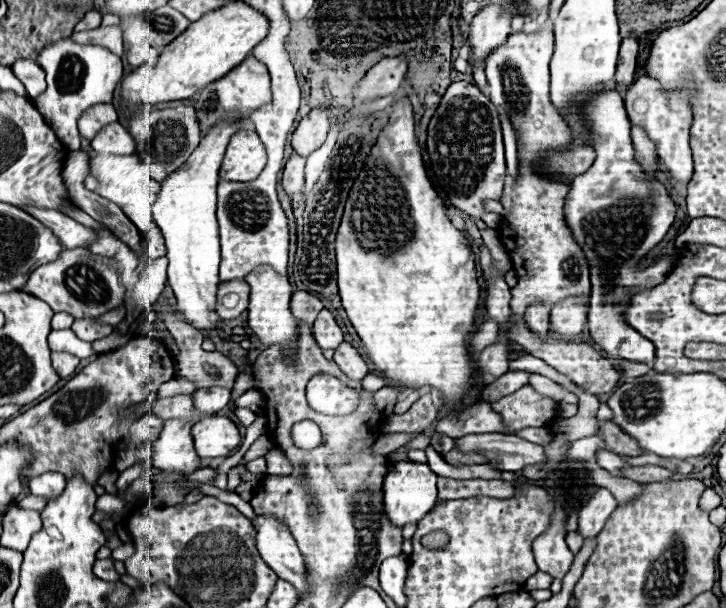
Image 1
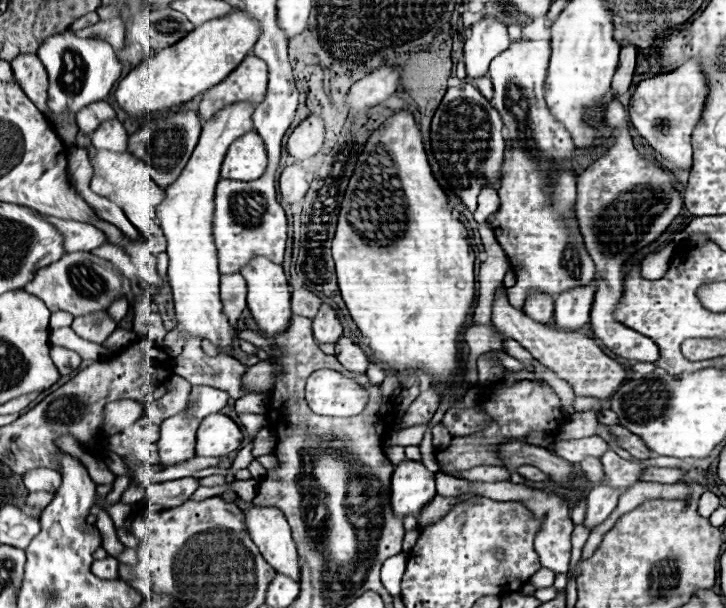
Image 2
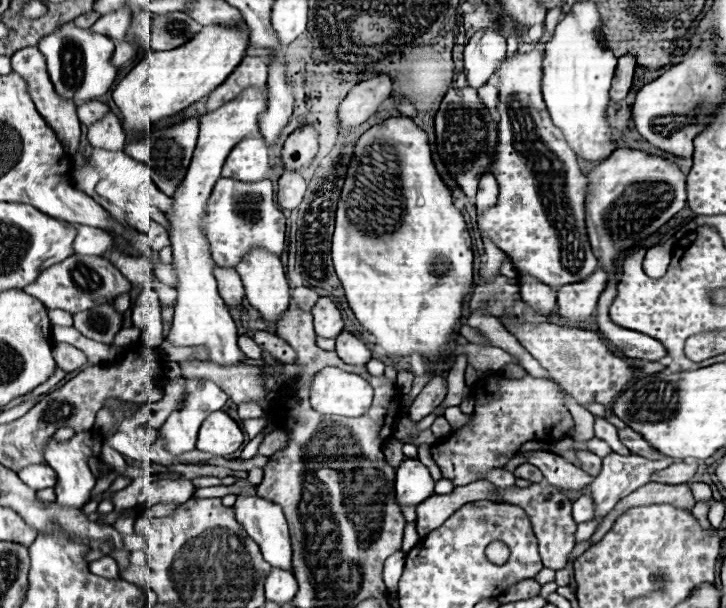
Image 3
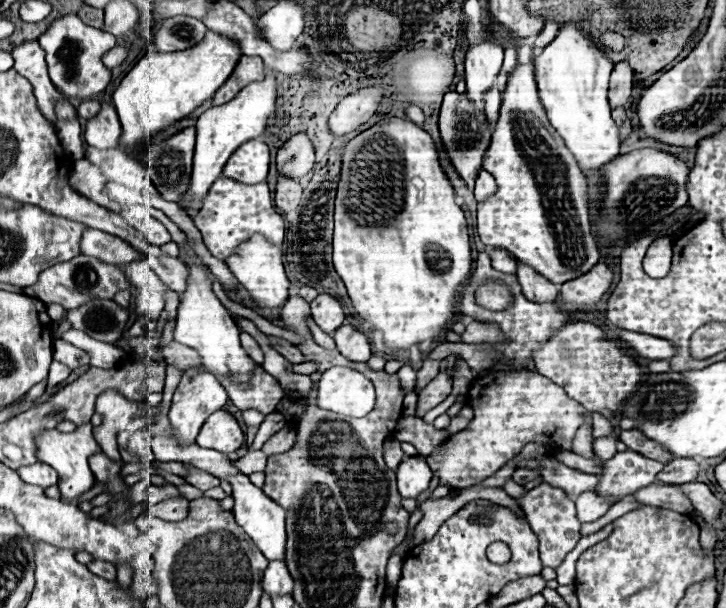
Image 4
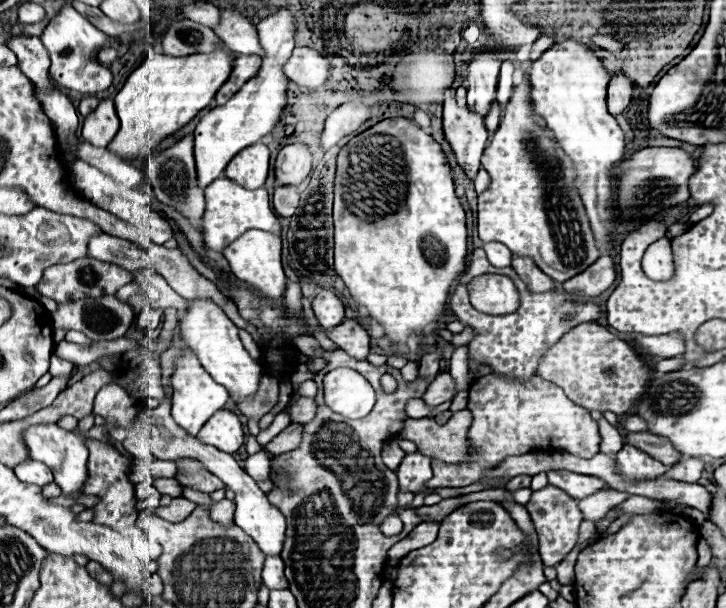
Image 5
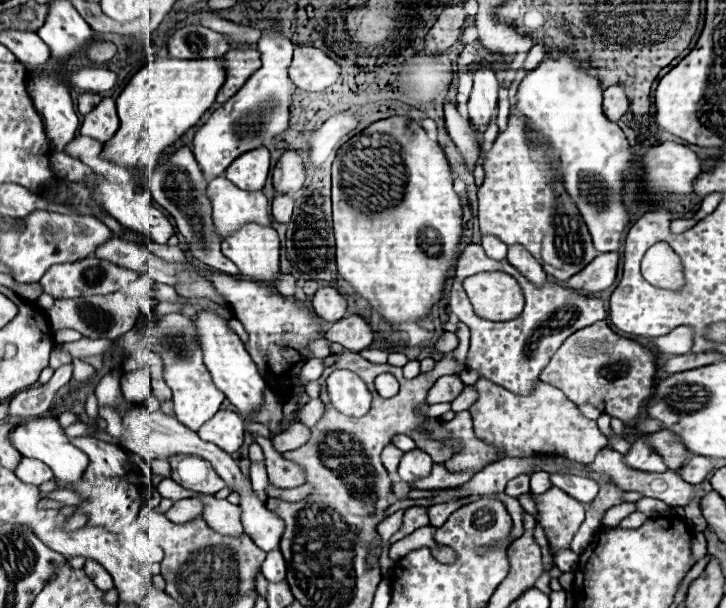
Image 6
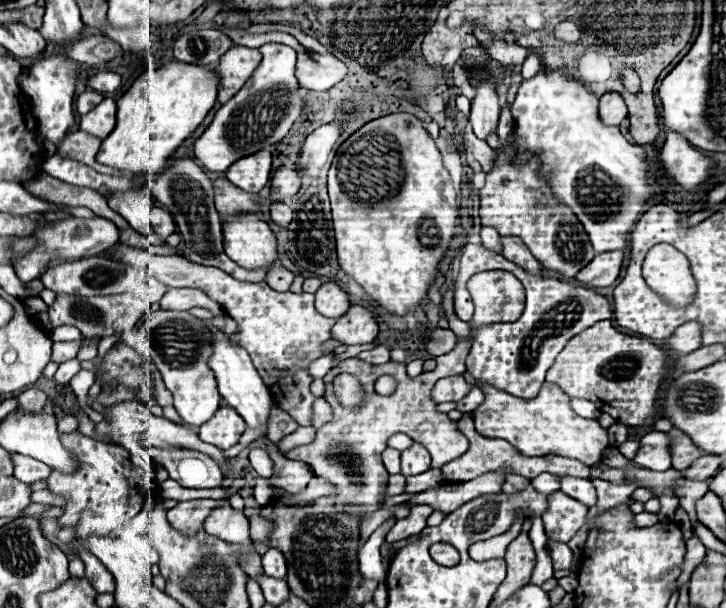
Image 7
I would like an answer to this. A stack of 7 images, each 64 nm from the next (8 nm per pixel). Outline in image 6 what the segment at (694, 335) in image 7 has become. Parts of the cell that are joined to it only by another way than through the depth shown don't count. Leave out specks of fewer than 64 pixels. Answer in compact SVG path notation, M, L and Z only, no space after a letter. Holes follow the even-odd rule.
M674 328L670 334L666 334L662 338L656 338L652 346L660 354L672 354L672 356L688 354L692 350L692 344L694 344L692 338L694 338L692 328Z

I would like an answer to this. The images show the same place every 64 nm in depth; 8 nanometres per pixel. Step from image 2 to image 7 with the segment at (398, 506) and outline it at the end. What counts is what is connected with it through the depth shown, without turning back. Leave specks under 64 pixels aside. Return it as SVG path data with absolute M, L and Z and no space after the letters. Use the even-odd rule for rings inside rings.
M412 444L412 448L402 452L402 474L416 476L430 470L430 454L424 450L422 444Z

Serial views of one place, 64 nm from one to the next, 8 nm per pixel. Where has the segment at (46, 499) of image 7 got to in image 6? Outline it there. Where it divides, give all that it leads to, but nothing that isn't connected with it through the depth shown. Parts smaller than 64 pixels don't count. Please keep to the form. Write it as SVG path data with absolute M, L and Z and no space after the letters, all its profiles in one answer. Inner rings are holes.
M54 490L54 492L48 492L48 494L40 492L40 498L56 500L56 502L60 502L62 506L76 506L76 504L80 502L80 496L74 494L74 492L70 492L70 490Z

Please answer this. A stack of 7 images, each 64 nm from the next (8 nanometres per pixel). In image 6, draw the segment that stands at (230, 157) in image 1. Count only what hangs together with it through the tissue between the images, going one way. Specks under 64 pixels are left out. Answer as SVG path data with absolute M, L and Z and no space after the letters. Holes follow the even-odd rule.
M262 146L262 148L256 148L252 152L248 152L246 156L238 156L226 170L226 178L230 182L234 182L238 188L242 190L262 190L264 188L264 182L268 178L268 172L270 172L270 152Z

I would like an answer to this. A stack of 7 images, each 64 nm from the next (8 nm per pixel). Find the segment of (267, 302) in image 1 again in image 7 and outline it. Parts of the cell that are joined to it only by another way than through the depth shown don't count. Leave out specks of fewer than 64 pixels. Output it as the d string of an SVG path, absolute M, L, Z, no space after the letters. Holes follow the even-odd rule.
M230 216L222 224L224 252L242 268L268 268L278 260L276 238L258 216Z

